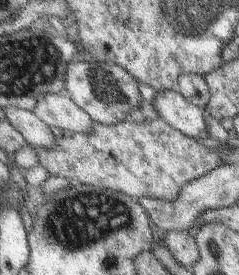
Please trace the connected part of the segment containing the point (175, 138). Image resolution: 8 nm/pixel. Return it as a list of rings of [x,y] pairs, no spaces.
[[[127,118],[117,124],[95,123],[88,133],[56,138],[56,147],[31,146],[38,162],[53,176],[72,183],[83,183],[122,192],[136,199],[175,200],[183,180],[196,179],[221,165],[214,150],[197,144],[163,119],[142,122]]]

